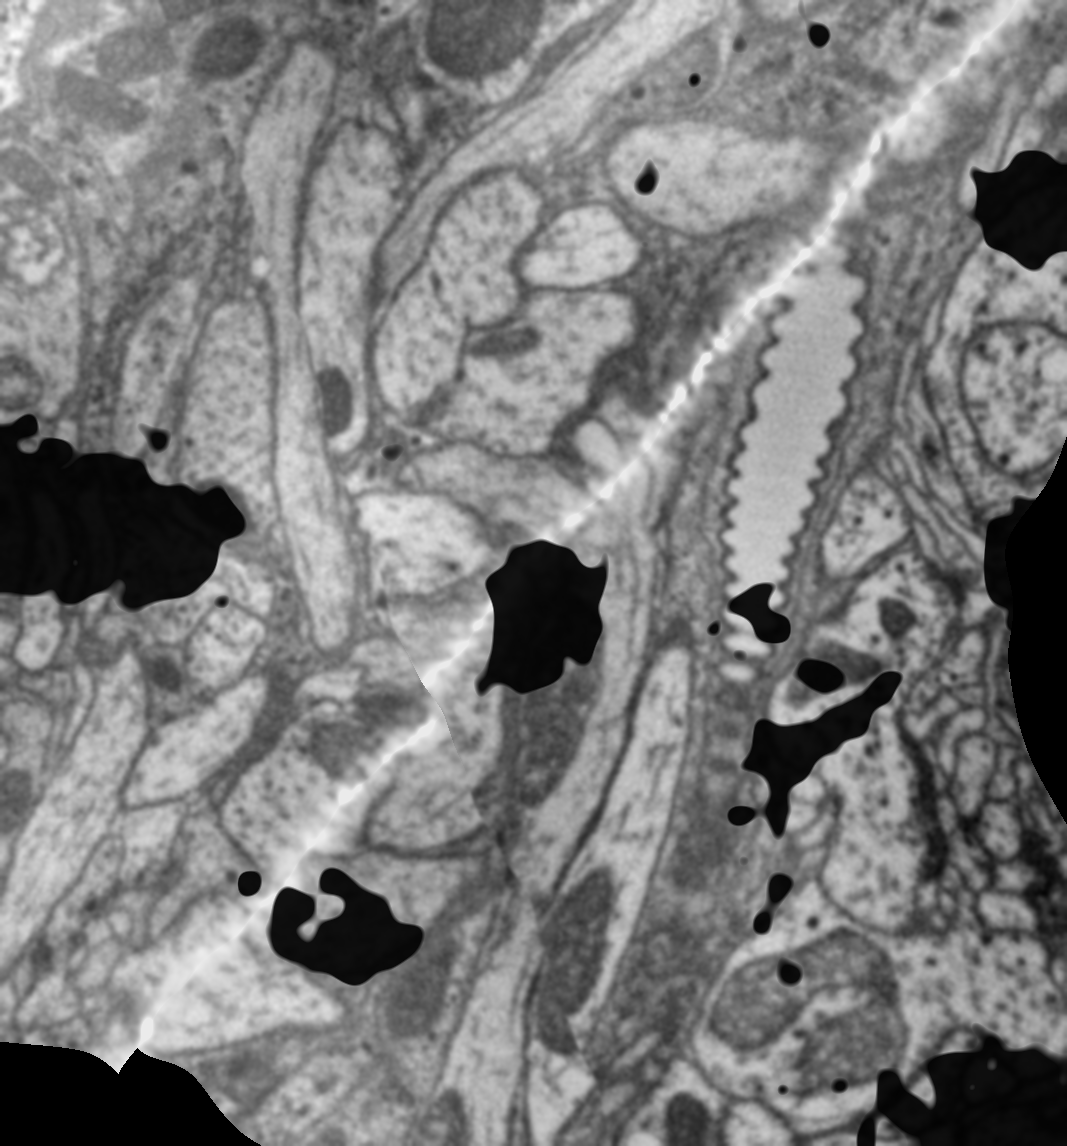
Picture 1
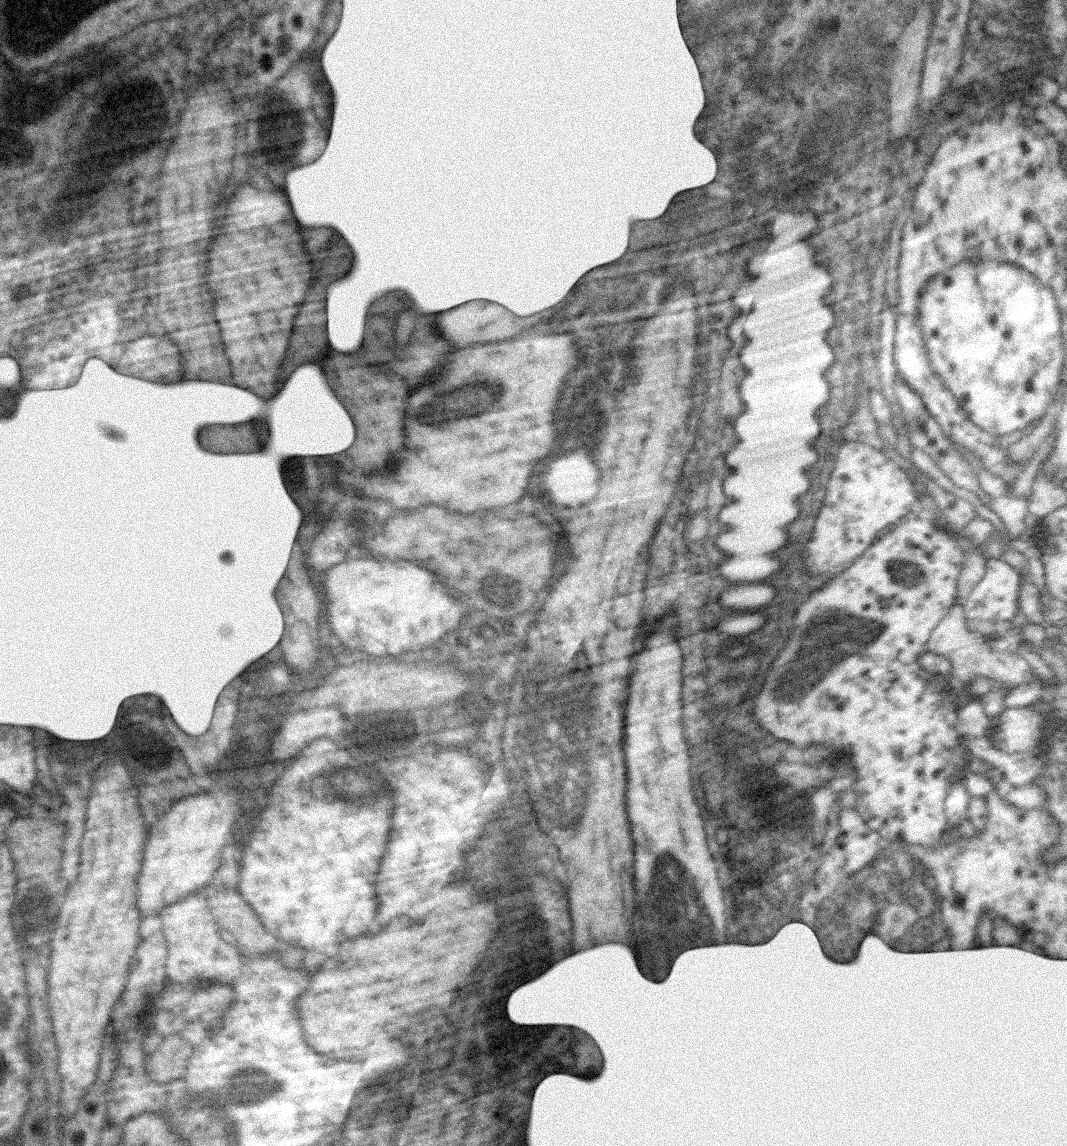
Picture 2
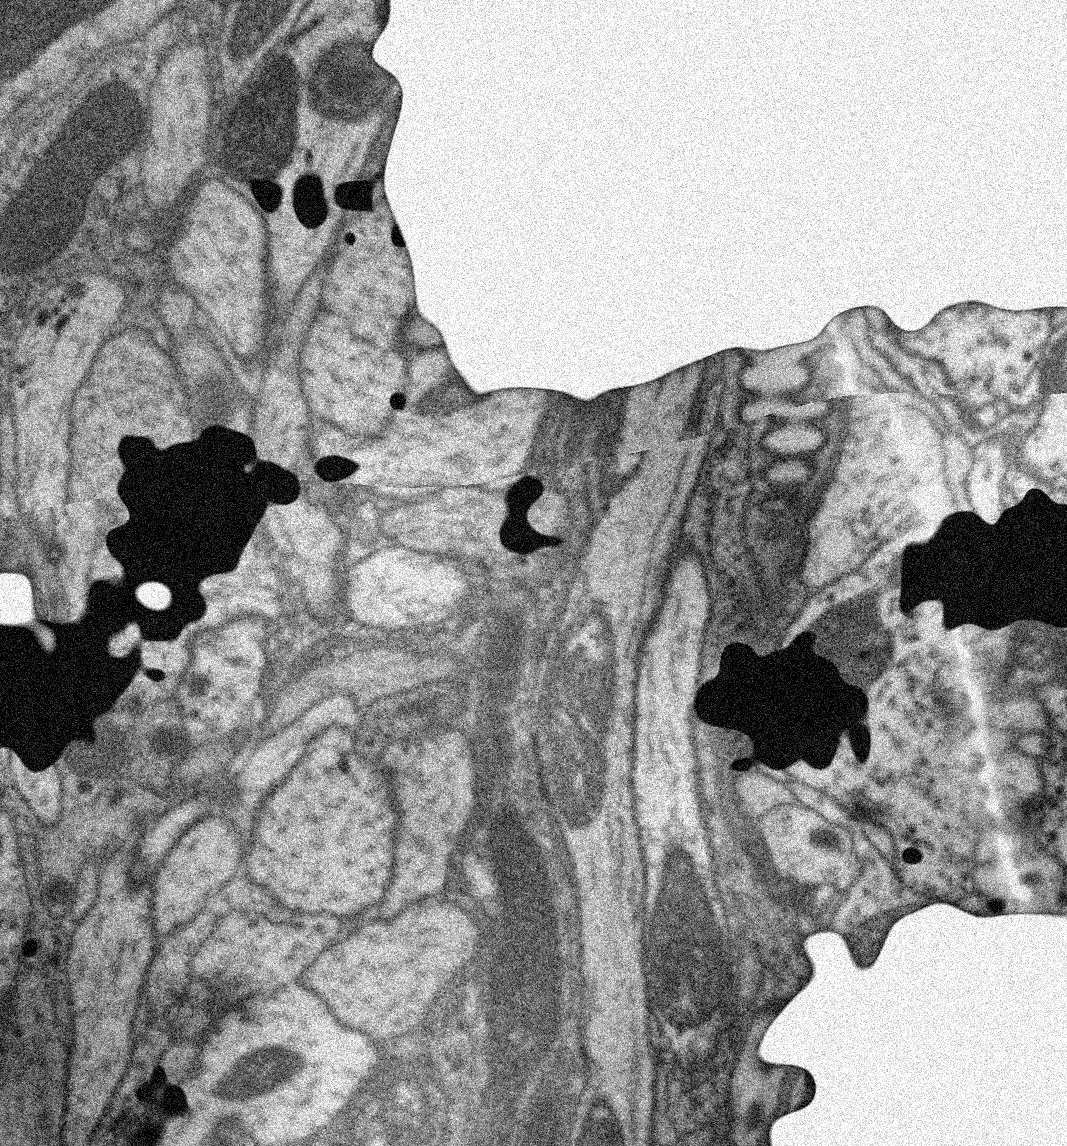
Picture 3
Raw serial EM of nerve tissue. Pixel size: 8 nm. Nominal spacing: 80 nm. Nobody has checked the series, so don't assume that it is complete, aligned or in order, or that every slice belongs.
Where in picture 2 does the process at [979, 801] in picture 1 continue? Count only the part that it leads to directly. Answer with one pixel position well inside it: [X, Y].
[973, 661]

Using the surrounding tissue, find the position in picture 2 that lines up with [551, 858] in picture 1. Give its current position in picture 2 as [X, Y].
[615, 868]

